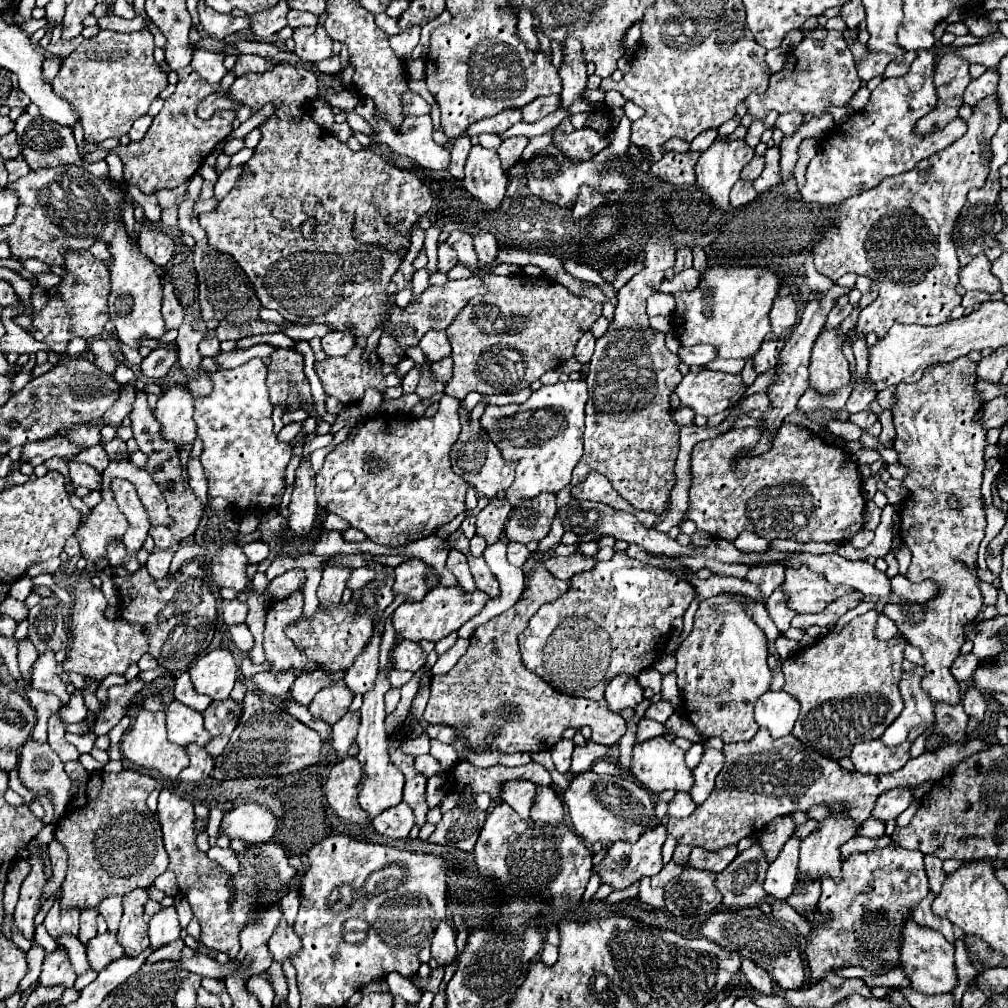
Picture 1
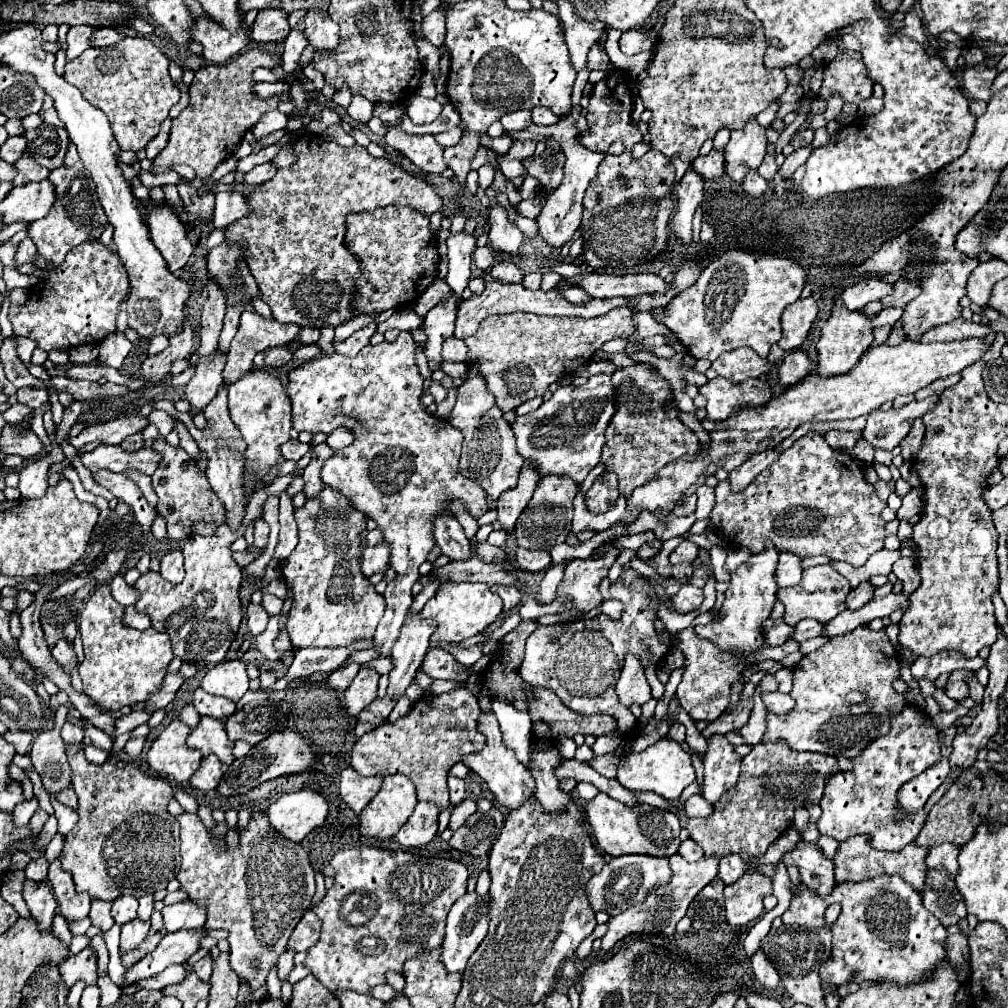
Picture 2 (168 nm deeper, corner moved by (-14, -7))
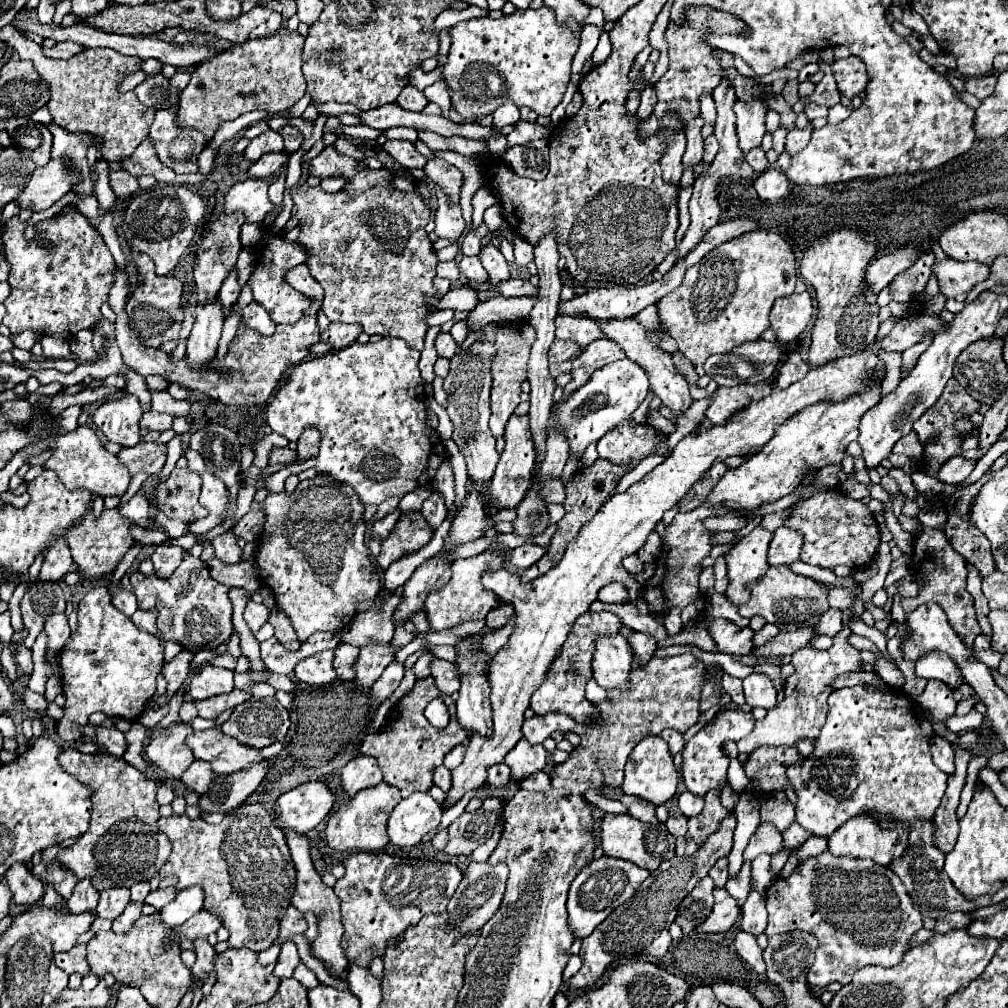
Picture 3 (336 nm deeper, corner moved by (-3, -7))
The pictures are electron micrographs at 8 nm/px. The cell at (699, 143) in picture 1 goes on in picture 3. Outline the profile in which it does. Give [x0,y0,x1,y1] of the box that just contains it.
[701,94,715,124]

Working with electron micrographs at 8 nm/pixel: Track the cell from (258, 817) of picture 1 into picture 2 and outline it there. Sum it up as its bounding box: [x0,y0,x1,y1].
[268,790,330,842]

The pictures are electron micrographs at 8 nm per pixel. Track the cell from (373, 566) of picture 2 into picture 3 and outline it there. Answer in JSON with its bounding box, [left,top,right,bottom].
[369,508,401,540]

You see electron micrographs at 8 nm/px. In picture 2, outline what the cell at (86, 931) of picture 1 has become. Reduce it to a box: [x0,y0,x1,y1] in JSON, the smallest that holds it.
[90,898,114,930]

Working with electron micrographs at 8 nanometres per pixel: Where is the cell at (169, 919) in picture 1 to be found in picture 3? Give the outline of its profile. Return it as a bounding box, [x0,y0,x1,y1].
[159,886,203,928]

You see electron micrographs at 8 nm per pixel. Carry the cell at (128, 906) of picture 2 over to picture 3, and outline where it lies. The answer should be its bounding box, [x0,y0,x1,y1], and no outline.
[97,888,129,920]

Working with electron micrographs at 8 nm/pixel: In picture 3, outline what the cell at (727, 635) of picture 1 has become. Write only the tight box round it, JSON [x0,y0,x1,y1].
[725,526,771,606]

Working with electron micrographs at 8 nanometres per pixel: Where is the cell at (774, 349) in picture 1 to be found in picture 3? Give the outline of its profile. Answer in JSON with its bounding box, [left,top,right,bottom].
[777,352,809,388]

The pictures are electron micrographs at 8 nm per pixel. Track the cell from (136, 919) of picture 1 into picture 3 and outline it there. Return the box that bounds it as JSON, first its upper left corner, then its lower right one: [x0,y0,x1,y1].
[131,882,149,904]

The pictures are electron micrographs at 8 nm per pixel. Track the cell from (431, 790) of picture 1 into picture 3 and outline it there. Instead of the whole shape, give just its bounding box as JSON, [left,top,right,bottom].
[435,766,451,792]

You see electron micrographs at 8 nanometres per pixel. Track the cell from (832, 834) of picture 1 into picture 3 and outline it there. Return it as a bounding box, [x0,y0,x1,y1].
[787,684,947,838]

